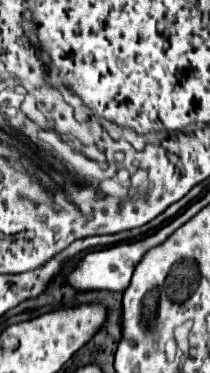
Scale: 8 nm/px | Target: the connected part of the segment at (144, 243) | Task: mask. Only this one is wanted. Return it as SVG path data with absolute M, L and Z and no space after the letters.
M162 230L154 232L152 236L146 236L142 240L136 242L124 242L112 248L104 248L104 250L94 250L88 252L66 276L68 284L76 290L112 290L112 292L122 292L128 288L132 272L136 268L136 264L142 260L142 256L146 254L146 250L154 248L162 244Z

